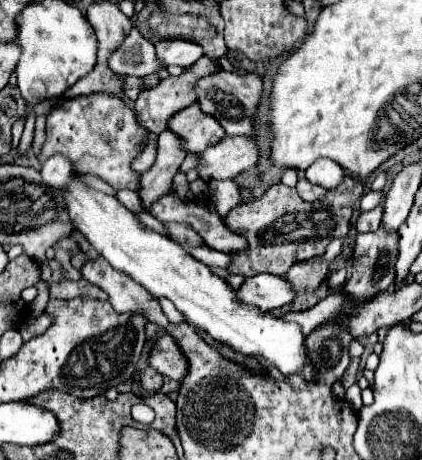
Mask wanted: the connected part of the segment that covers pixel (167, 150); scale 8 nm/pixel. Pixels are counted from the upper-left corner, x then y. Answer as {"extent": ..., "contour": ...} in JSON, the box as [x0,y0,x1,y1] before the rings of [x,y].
{"extent":[141,131,187,209],"contour":[[[163,131],[157,139],[159,149],[157,149],[157,161],[155,165],[145,171],[141,175],[141,201],[145,205],[145,209],[149,209],[149,205],[159,199],[161,195],[165,195],[171,189],[171,181],[175,171],[179,169],[179,165],[183,163],[187,151],[183,145],[183,139],[179,135],[175,135],[173,131]]]}

